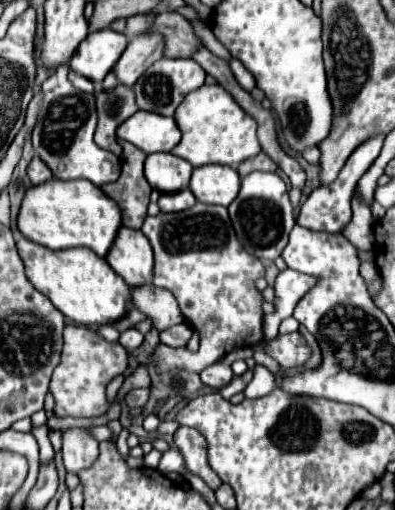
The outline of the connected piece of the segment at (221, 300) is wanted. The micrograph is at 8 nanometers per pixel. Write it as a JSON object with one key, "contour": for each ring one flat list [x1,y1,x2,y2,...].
{"contour":[[195,203,193,207,179,211,179,213,159,213,157,217,147,217,141,231,151,241,151,247,155,251,155,273,153,273,153,285,169,289,181,307,181,313,191,323,191,327,199,329,200,345,195,353,187,348,171,348,160,343,153,353,153,365,159,375,173,373,173,371,187,371,187,373,199,373,205,367,217,363,221,357,225,357,229,351,237,347,251,347,257,345,263,339,263,309,261,309,261,293,255,289,255,279,263,277,265,269,261,261,253,255,249,255,241,243,235,237,233,225,229,221,227,207,221,205,205,205]]}

